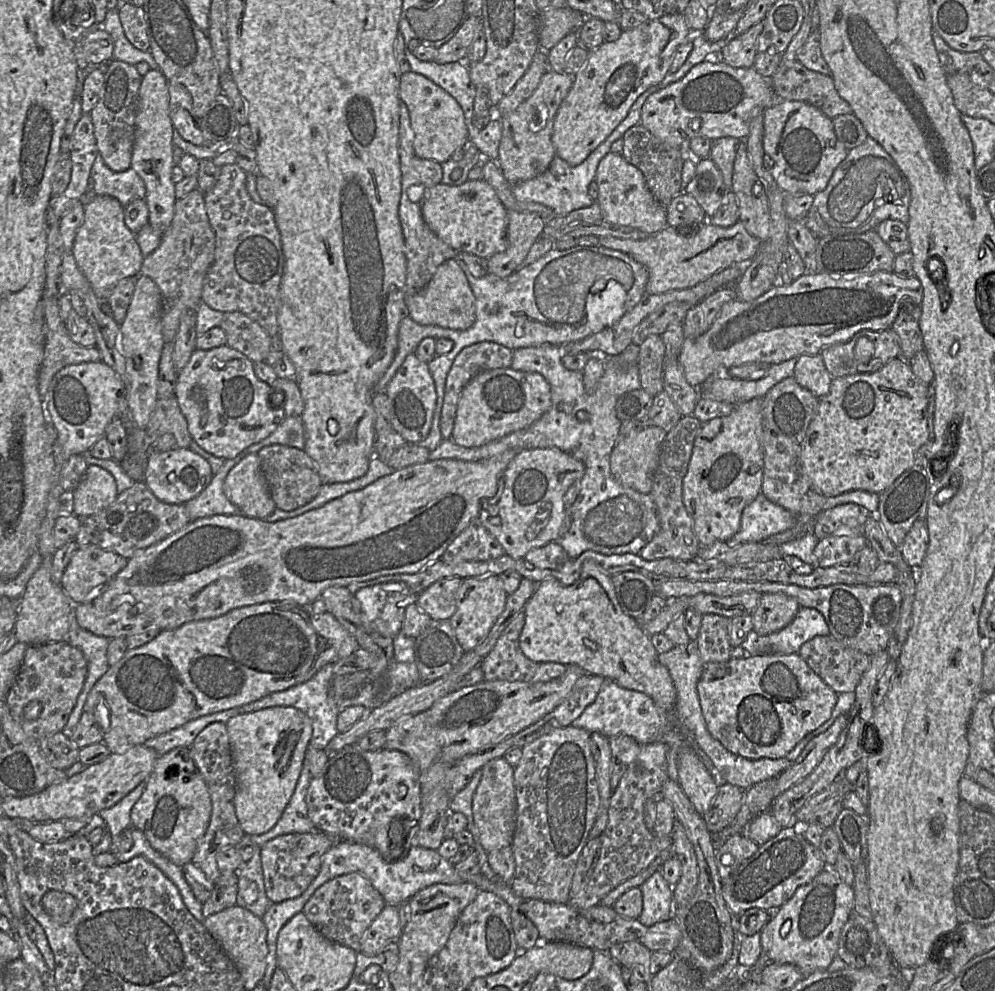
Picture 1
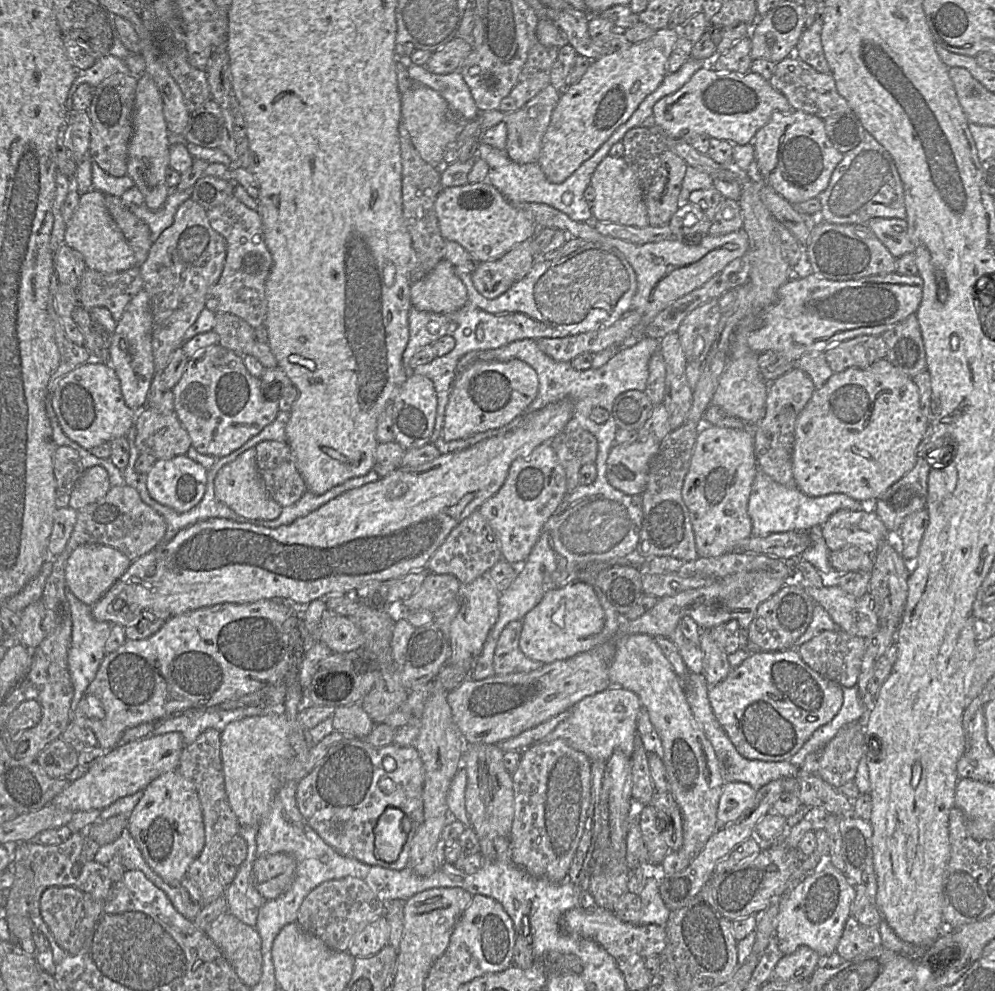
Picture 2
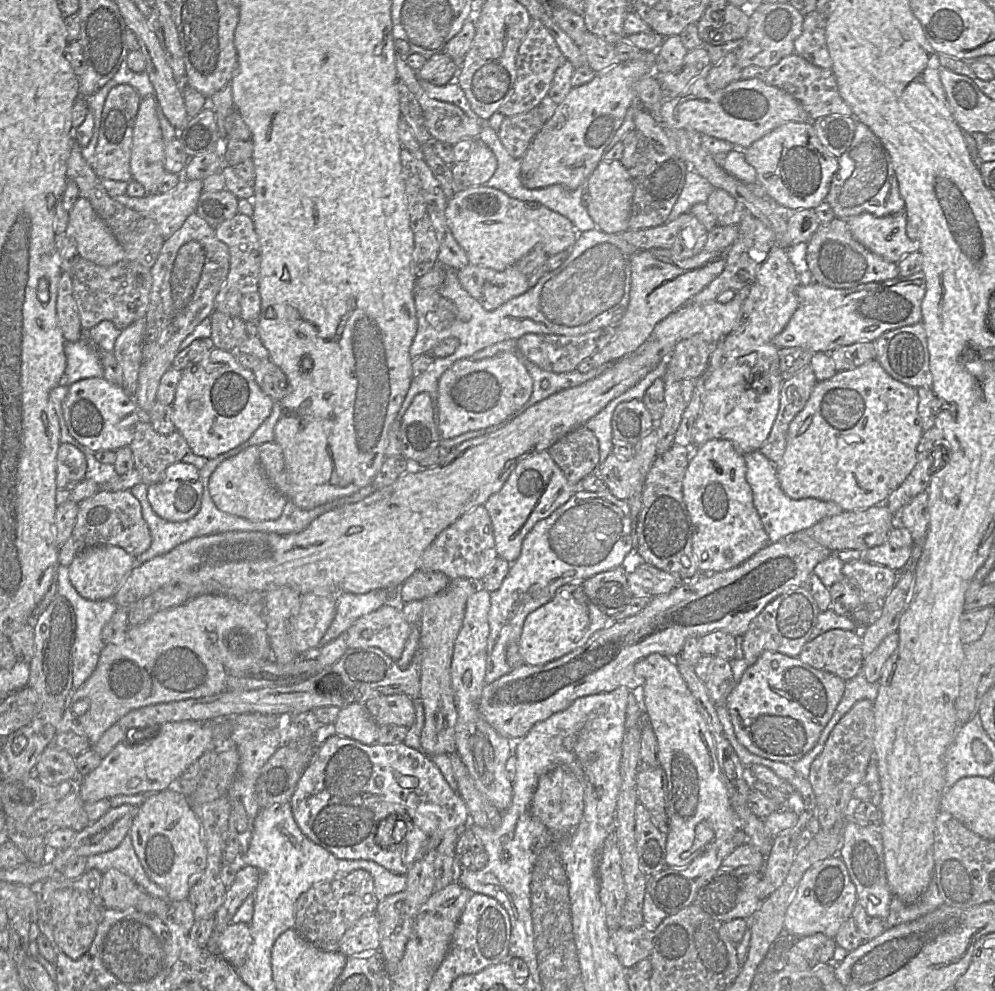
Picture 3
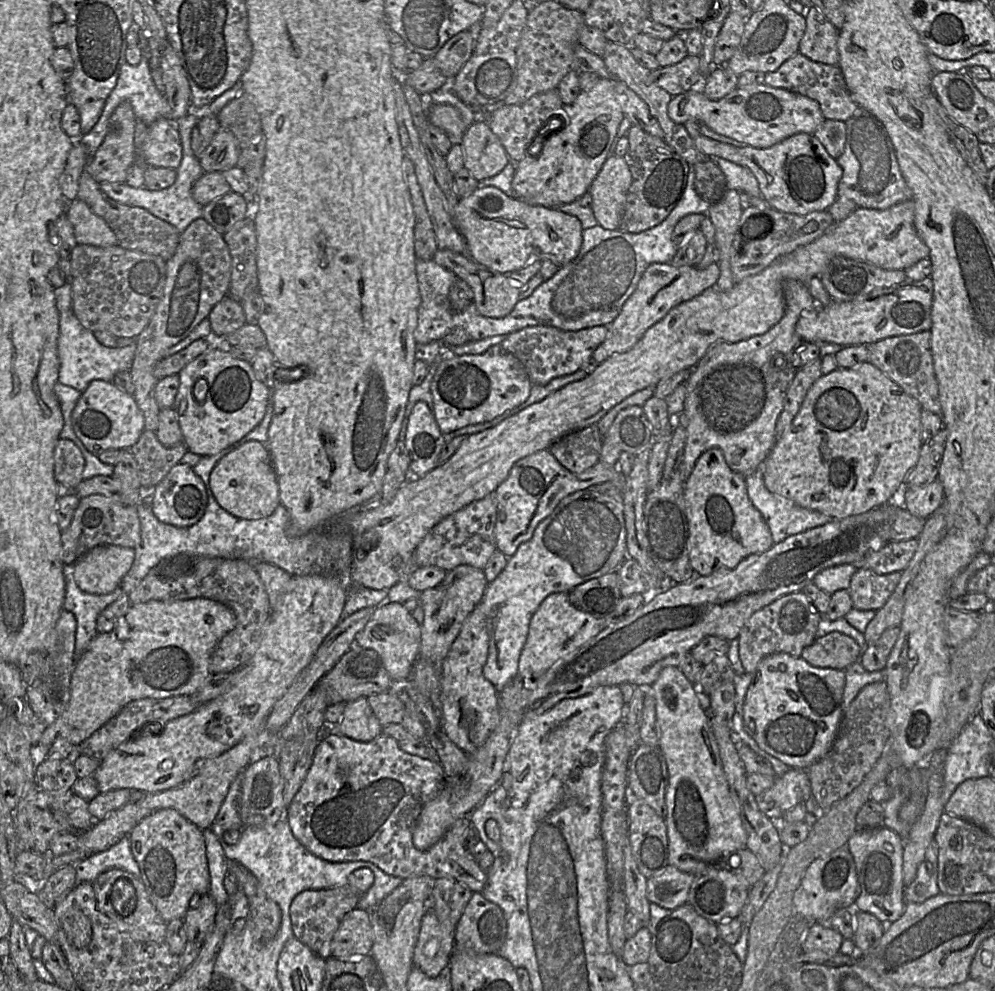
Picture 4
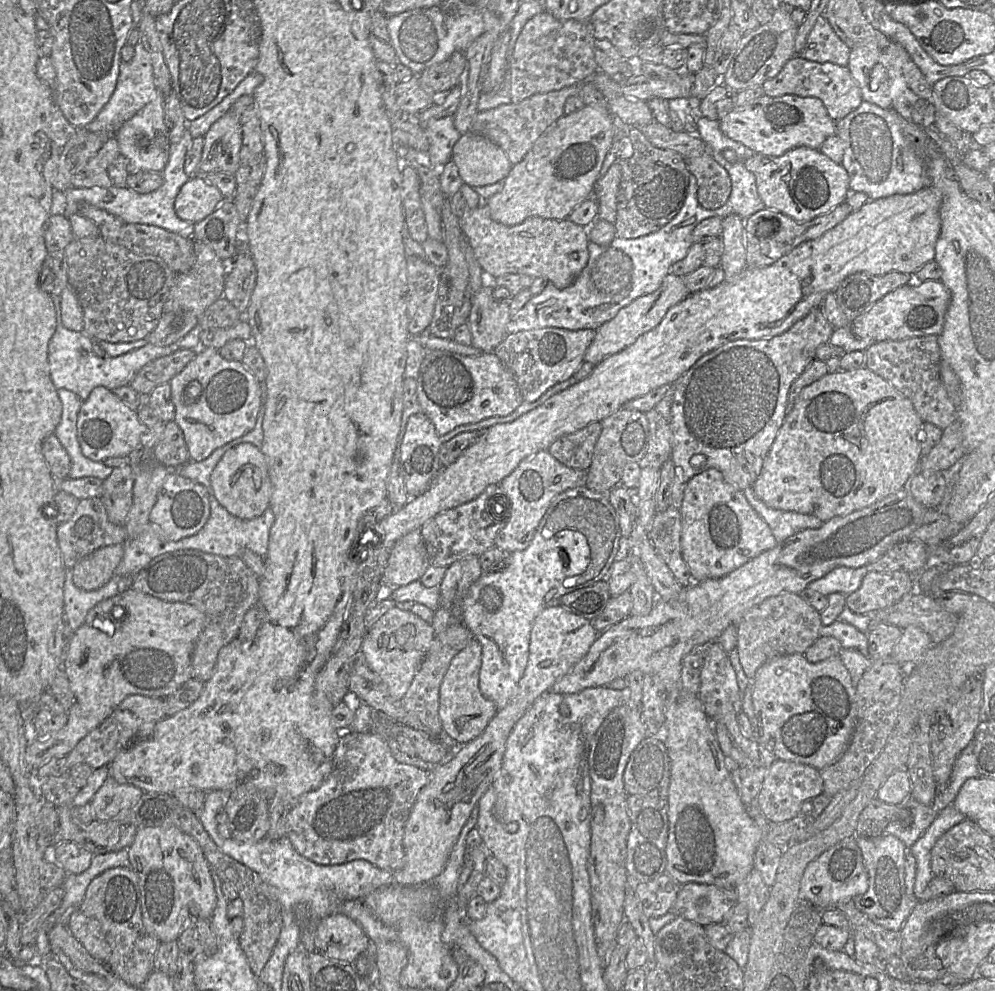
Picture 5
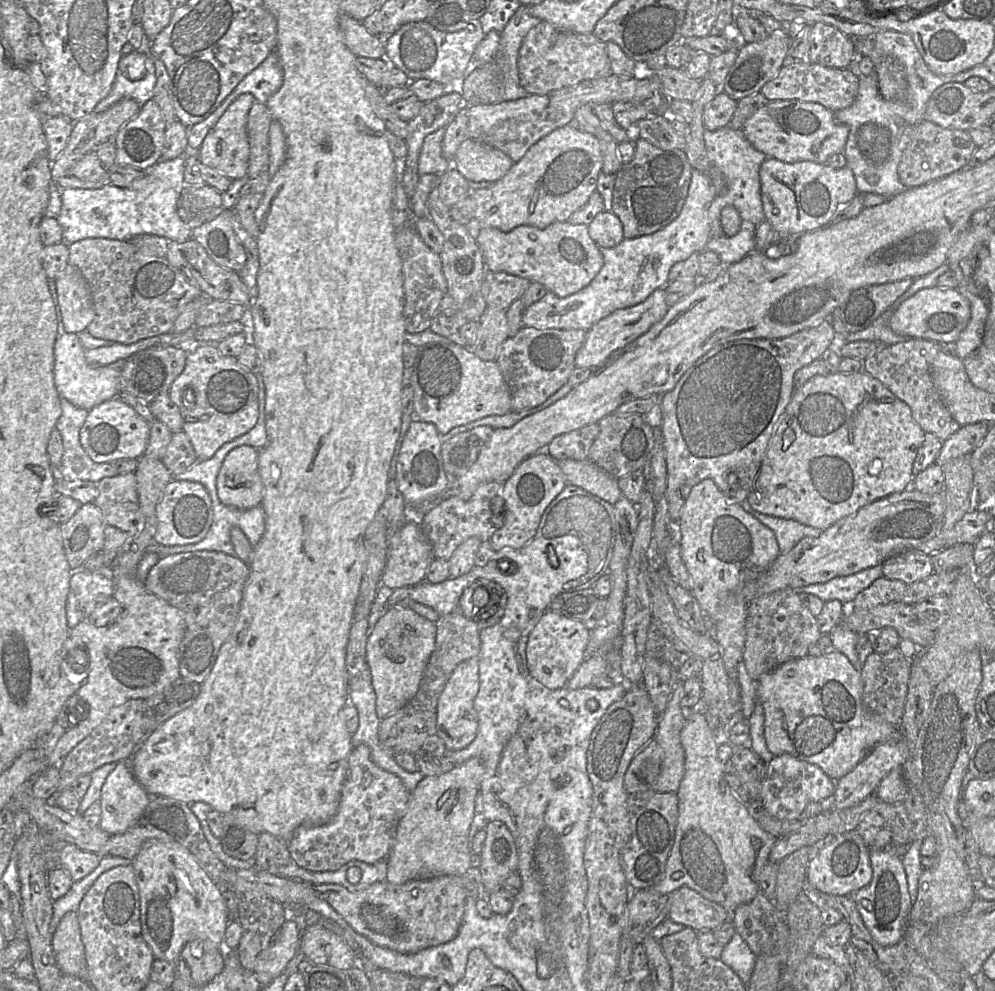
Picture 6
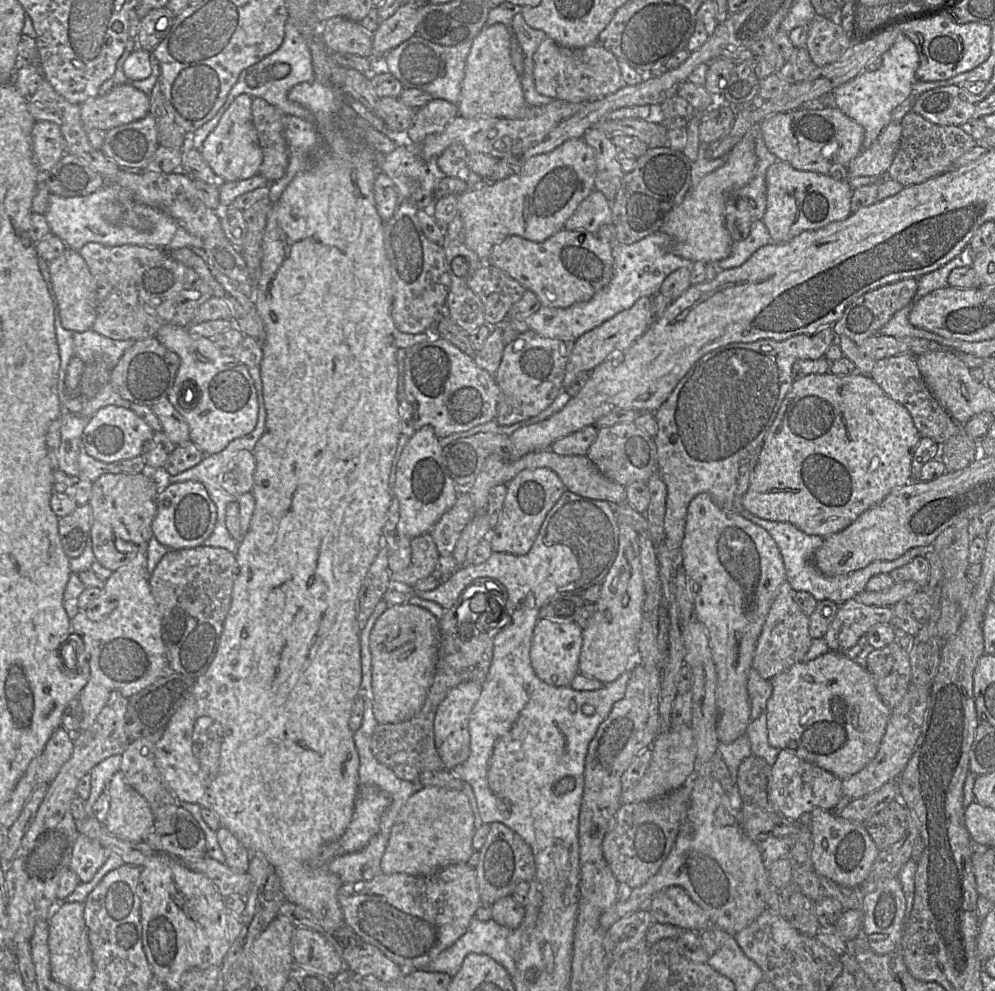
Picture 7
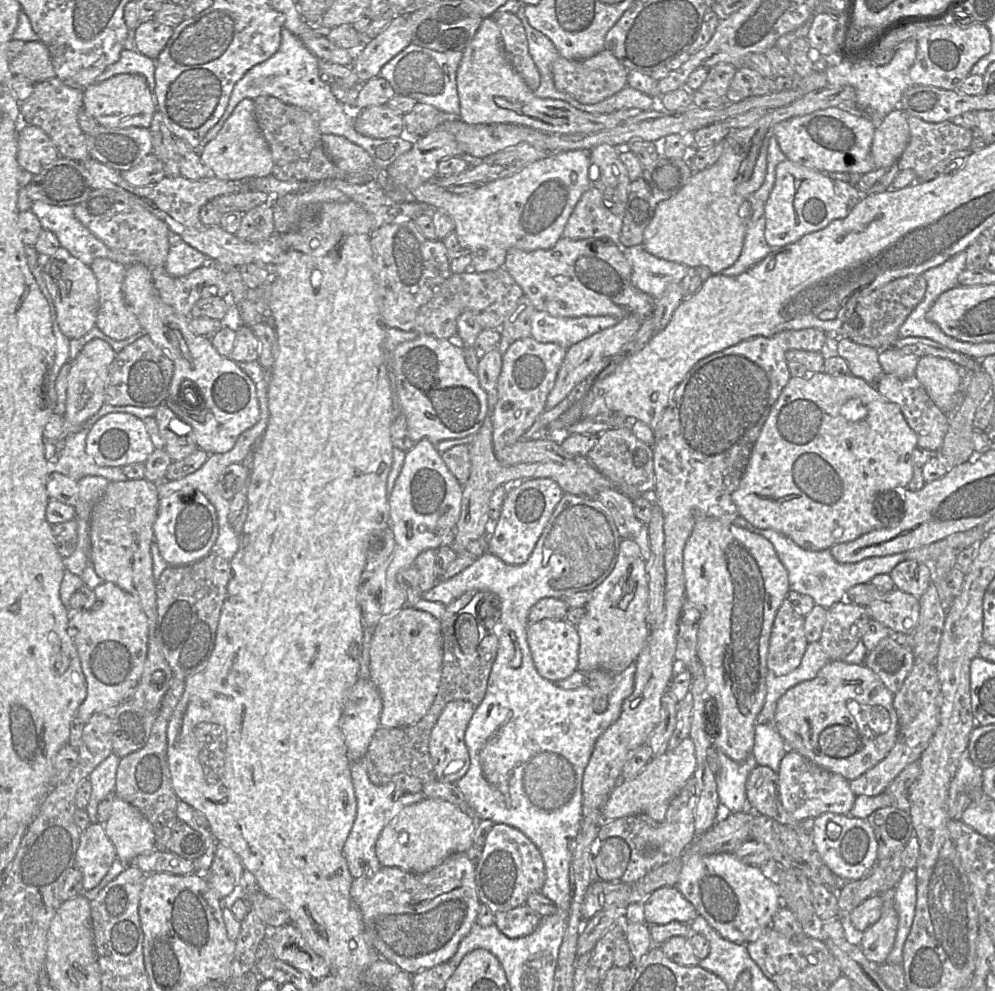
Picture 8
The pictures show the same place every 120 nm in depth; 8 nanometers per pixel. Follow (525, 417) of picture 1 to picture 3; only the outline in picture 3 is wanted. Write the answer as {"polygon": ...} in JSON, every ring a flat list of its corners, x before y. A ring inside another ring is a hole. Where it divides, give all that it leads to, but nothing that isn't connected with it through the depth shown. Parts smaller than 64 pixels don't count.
{"polygon":[[500,352,481,360,456,361,438,381,438,432,441,439,501,423,529,400,532,391,533,380,517,353]]}

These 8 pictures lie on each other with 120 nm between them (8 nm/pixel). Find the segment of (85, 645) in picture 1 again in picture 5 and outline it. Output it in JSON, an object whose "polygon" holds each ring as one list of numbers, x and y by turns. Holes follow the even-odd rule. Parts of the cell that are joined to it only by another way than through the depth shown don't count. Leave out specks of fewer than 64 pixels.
{"polygon":[[72,568,65,571,64,614,69,635,85,623,86,615,100,601,118,594,119,578,114,574,102,587,86,591,75,586]]}

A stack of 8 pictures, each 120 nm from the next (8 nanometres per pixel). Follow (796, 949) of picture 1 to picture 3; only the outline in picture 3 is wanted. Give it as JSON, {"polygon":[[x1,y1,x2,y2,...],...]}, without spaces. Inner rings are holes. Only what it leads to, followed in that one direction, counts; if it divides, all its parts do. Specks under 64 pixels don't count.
{"polygon":[[839,855,826,858,803,874,788,905,784,929,794,938,823,933,834,939,841,925,851,917,856,901,856,886,843,859]]}

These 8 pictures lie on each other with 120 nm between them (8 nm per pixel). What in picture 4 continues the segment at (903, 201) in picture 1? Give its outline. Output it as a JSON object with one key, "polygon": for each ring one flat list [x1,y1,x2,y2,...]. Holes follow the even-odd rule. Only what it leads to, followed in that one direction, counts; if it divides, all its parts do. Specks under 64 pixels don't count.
{"polygon":[[858,107,845,123,846,144,837,159,843,170,838,197,854,201,857,208,878,210,912,199,912,191,901,173,894,146,880,120,865,108]]}

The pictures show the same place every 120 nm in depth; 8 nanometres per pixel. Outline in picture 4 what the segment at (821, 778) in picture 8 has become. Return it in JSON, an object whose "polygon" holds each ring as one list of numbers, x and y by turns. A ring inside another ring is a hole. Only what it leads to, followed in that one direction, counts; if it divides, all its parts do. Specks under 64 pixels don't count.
{"polygon":[[789,769,776,776,774,784,755,795,759,810,771,820,780,821,787,811,812,797,811,783,806,770]]}

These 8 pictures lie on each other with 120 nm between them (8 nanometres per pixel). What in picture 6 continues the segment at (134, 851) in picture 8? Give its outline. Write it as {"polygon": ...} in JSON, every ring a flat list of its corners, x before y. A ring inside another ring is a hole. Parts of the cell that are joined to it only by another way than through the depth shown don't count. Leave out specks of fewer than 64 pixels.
{"polygon":[[119,761,101,788,99,827,110,835,125,832,137,823,150,797,135,779,130,762]]}

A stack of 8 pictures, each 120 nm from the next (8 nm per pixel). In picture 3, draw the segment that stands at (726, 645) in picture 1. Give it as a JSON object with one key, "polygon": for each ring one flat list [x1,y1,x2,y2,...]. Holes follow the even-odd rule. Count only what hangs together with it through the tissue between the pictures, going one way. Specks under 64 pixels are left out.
{"polygon":[[713,656,713,667,704,683,714,704,724,706,728,695,736,685,729,660]]}

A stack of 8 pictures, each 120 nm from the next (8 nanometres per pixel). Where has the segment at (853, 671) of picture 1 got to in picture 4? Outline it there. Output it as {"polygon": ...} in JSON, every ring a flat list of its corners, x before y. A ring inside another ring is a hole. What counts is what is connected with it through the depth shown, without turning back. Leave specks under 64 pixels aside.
{"polygon":[[830,632,806,646,800,657,810,665,819,668,845,670,849,665,860,660,861,649,851,637]]}

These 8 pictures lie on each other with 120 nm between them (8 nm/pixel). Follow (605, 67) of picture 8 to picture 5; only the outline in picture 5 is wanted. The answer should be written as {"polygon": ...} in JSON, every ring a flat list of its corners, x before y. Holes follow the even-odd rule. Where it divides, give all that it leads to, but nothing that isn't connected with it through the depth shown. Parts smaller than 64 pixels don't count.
{"polygon":[[545,10,531,17,518,35,509,62,511,101,516,103,537,93,584,84,585,78,599,70,594,56,594,40,587,22,576,19,560,20]]}

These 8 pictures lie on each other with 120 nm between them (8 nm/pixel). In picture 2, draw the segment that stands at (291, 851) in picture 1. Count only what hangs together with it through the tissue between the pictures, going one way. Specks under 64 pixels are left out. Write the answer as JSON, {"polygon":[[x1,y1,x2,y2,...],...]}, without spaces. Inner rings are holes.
{"polygon":[[286,853,268,854,257,858,253,865,254,884,265,900,272,900,292,885,296,860]]}

